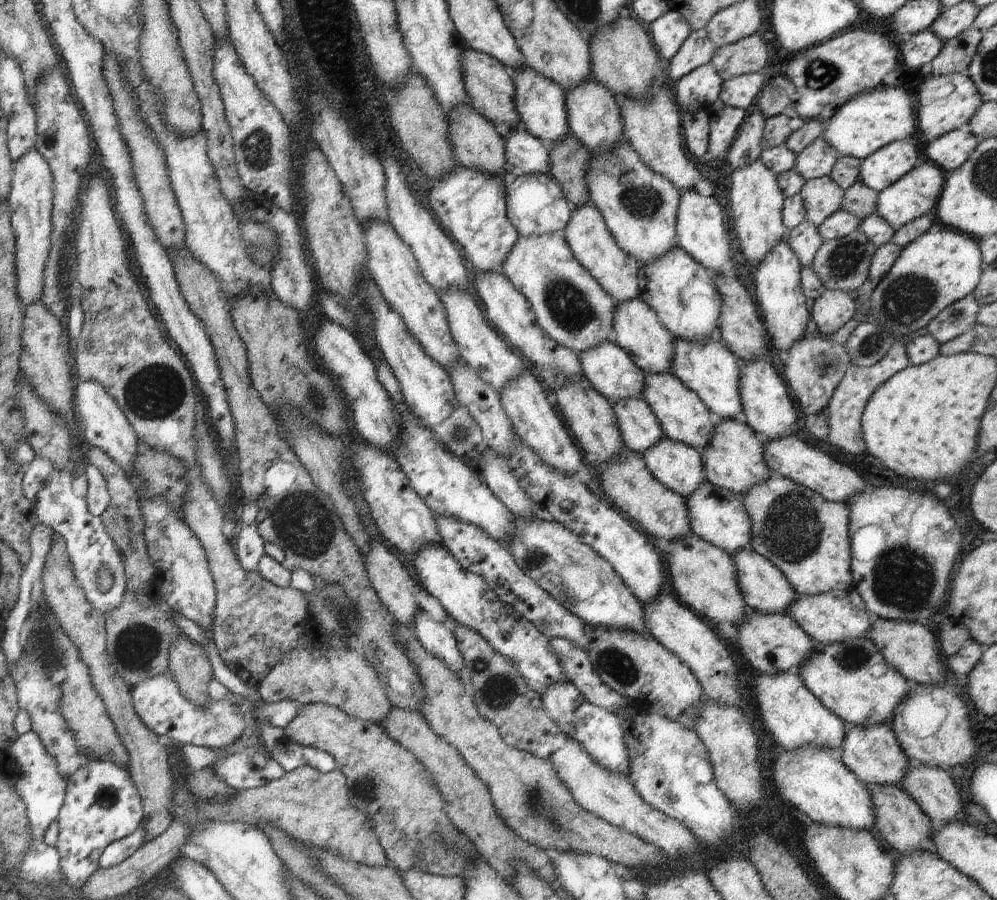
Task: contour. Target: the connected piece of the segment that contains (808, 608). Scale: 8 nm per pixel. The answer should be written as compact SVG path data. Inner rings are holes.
M853 588L801 596L787 606L786 614L790 615L810 638L822 644L868 637L867 632L873 620L862 597Z

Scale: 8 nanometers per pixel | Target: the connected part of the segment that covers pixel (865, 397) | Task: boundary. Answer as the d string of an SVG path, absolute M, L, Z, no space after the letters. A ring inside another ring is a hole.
M894 341L888 354L869 367L861 367L860 365L850 365L842 380L835 388L829 405L826 408L827 421L829 426L828 440L838 448L842 448L850 454L864 454L866 452L866 443L863 439L861 418L864 412L864 407L869 401L871 394L881 385L885 380L894 376L897 372L908 368L911 365L910 359L907 355L907 348L900 341Z

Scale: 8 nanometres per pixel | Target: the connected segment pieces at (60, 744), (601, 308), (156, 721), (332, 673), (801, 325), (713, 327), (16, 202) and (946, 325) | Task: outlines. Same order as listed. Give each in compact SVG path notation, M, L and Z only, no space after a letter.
M28 648L27 652L25 650L22 652L16 667L11 673L11 677L17 686L19 708L28 711L32 721L31 732L40 737L44 748L51 754L51 757L54 757L59 775L67 780L70 775L75 774L77 768L83 767L92 759L100 758L84 755L79 751L74 740L74 731L68 726L67 721L64 720L59 711L59 698L62 694L60 685L52 684L46 676L44 668L42 668L42 663L36 658L34 652L31 654L30 650Z
M548 233L522 236L513 244L502 264L502 273L523 294L534 311L539 327L560 346L576 350L577 353L598 344L603 340L612 340L613 312L617 305L595 278L573 255L562 234Z
M168 670L163 675L158 675L146 679L144 682L132 687L131 695L133 698L133 705L140 720L158 736L168 736L175 741L179 746L183 744L193 744L199 747L208 747L211 749L221 749L222 747L230 746L234 740L248 736L254 724L254 718L247 712L247 709L242 706L236 705L231 699L222 699L221 701L216 698L209 698L206 712L204 709L199 709L195 704L189 703L185 696L180 692L178 685L173 679L173 674Z
M308 602L308 616L305 618L305 637L308 639L298 643L293 649L286 651L283 657L275 664L275 667L260 680L260 687L256 692L264 703L279 703L283 700L291 700L299 705L310 703L324 703L339 707L348 716L362 719L371 723L378 723L384 719L393 707L384 692L384 687L378 673L367 663L358 647L350 648L344 637L334 633L327 633L314 618L311 602Z
M787 237L762 259L754 271L756 304L761 308L763 323L770 342L778 351L790 350L794 343L805 334L810 312L806 308L806 298L801 287L802 266L787 243Z
M682 247L671 248L662 256L640 264L640 297L657 314L664 328L674 338L687 341L719 338L717 320L721 296L715 285L715 276L705 266L692 258Z
M34 148L20 160L13 162L11 191L7 198L10 220L13 226L15 246L15 273L17 293L26 307L41 300L43 295L43 272L51 247L52 207L54 200L54 181L49 164Z
M971 294L965 296L942 309L942 312L927 324L928 333L941 345L950 342L978 324L976 317L980 307Z

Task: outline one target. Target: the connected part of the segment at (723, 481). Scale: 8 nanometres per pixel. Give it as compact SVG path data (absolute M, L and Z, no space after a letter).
M743 418L715 419L715 423L710 440L702 448L701 459L705 468L705 478L712 484L742 497L744 491L749 491L761 480L774 475L766 466L763 457L764 439Z

